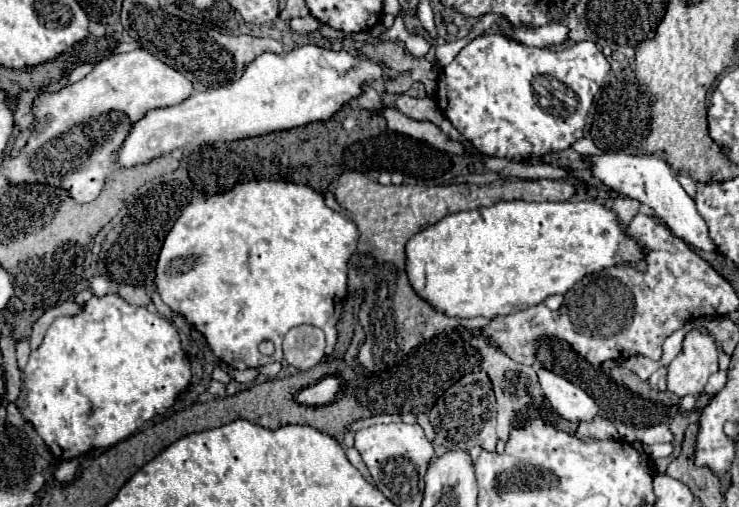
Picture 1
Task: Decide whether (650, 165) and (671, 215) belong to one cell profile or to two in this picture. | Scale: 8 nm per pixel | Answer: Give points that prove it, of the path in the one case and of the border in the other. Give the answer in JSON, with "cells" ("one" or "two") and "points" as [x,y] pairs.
{"cells":"one","points":[[656,189]]}

